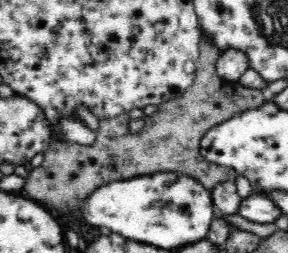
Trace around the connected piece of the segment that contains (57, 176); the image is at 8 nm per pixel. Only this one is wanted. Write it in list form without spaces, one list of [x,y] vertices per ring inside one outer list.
[[[202,39],[199,60],[196,64],[195,80],[193,80],[191,86],[181,97],[168,100],[147,110],[145,125],[136,133],[129,132],[130,116],[128,111],[121,112],[117,116],[97,116],[99,128],[95,131],[95,142],[89,144],[89,146],[52,140],[49,148],[44,151],[42,164],[28,173],[26,184],[23,185],[22,189],[26,191],[29,198],[35,200],[49,212],[65,216],[71,222],[85,224],[86,220],[82,217],[84,200],[91,196],[91,193],[95,192],[99,187],[111,181],[130,179],[138,174],[151,175],[159,172],[179,172],[196,178],[210,191],[217,184],[225,181],[231,181],[236,184],[237,171],[209,162],[200,154],[200,140],[207,131],[214,128],[217,124],[222,124],[225,120],[229,120],[231,117],[251,108],[257,108],[269,98],[262,89],[244,87],[239,82],[226,82],[220,77],[216,72],[216,62],[219,55],[215,45],[211,45],[207,39]]]

